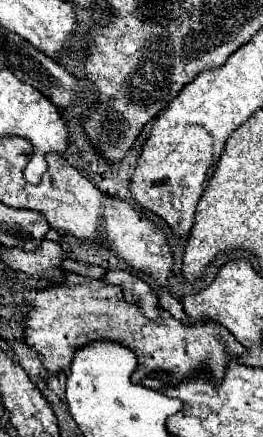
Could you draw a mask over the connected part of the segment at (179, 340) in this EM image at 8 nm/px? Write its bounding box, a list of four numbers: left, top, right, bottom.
[22,273,244,389]

